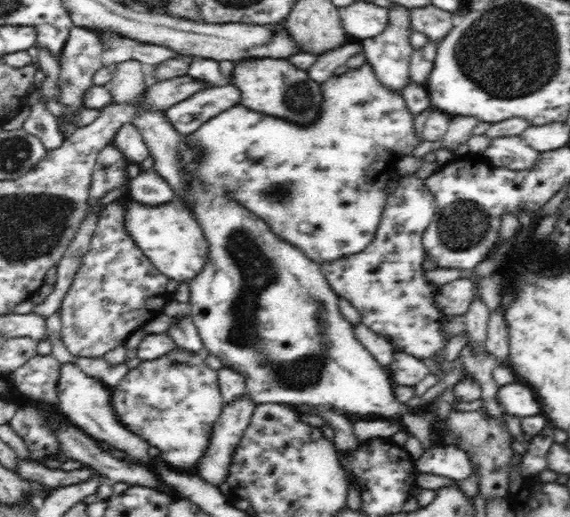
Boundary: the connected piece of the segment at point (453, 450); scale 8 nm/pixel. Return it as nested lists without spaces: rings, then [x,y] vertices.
[[[437,442],[415,461],[417,472],[446,476],[456,482],[469,479],[474,466],[467,453],[455,445]]]

